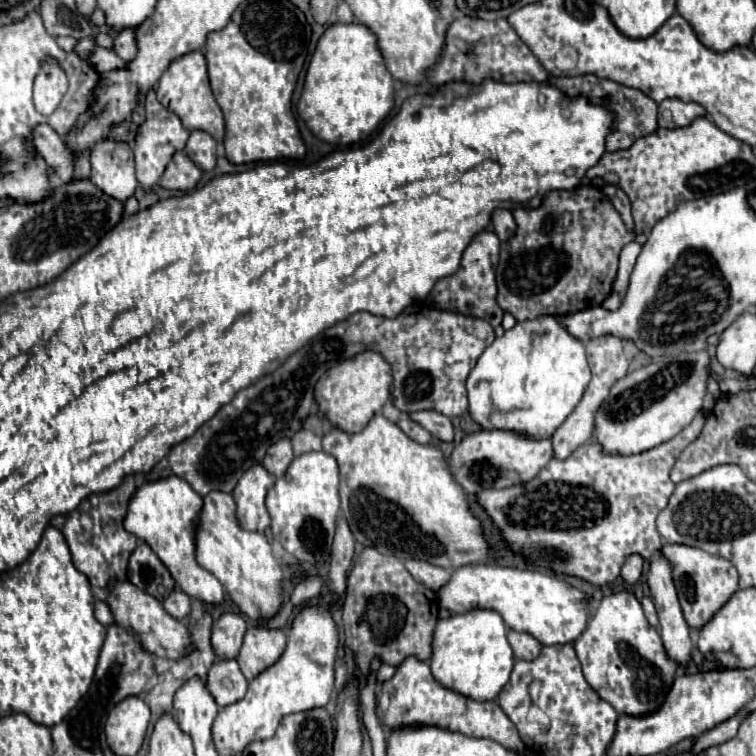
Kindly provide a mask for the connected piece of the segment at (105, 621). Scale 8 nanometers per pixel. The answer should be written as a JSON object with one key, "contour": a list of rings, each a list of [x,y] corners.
{"contour":[[[98,600],[98,602],[96,602],[96,618],[98,618],[98,622],[100,622],[104,628],[112,626],[112,622],[114,622],[112,612],[110,612],[110,608],[106,606],[104,600]]]}

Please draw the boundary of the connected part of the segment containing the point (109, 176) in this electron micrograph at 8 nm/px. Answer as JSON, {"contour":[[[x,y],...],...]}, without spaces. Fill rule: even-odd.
{"contour":[[[100,140],[90,150],[90,180],[108,196],[126,202],[134,196],[138,180],[134,176],[132,148],[120,140]]]}

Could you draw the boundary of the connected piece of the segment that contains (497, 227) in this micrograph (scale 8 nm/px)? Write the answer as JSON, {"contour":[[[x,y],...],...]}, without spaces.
{"contour":[[[494,210],[494,214],[492,214],[492,230],[496,232],[496,236],[502,242],[512,238],[512,234],[516,232],[516,222],[512,218],[512,212],[510,210]]]}

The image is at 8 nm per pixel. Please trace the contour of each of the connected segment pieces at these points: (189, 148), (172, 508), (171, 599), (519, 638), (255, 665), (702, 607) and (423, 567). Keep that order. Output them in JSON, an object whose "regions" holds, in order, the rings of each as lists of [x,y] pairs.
{"regions":[[[[202,130],[190,132],[184,152],[200,170],[212,170],[216,166],[216,140]]],[[[176,476],[148,480],[136,488],[132,494],[132,502],[128,504],[128,514],[124,518],[124,528],[144,540],[158,558],[168,566],[172,578],[180,584],[180,588],[194,598],[200,598],[212,606],[216,606],[224,598],[224,588],[216,576],[204,570],[194,556],[194,520],[202,508],[202,496],[198,496],[188,482]]],[[[174,590],[168,598],[164,598],[162,604],[164,604],[164,610],[178,620],[182,620],[190,614],[190,600],[182,590]]],[[[508,630],[508,642],[514,650],[514,658],[516,660],[536,660],[540,650],[542,650],[542,644],[526,634],[526,632],[516,632],[516,630]]],[[[250,626],[246,630],[240,654],[238,654],[238,666],[242,674],[252,680],[262,670],[272,666],[286,648],[286,634],[284,630],[266,628],[266,626]]],[[[680,544],[671,546],[664,558],[668,558],[668,562],[672,562],[674,566],[672,578],[678,590],[684,618],[690,628],[702,628],[738,590],[738,572],[726,558],[712,556],[694,546],[680,546]]],[[[406,560],[406,570],[412,574],[412,578],[416,578],[420,584],[424,584],[430,590],[440,590],[448,580],[450,580],[450,572],[428,564],[424,560]]]]}

